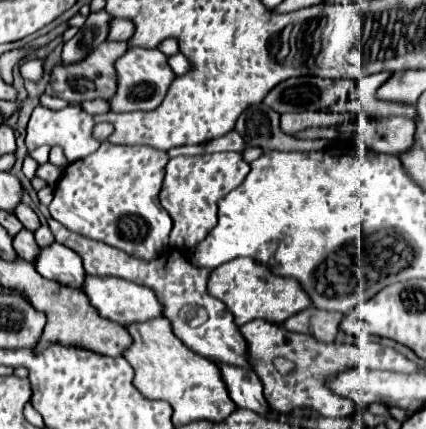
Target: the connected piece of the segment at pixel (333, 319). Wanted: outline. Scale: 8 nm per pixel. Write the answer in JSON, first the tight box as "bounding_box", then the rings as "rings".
{"bounding_box":[283,306,343,342],"rings":[[[309,306],[299,314],[291,316],[283,326],[291,332],[311,334],[321,342],[333,342],[339,332],[341,320],[343,320],[341,312],[329,312],[329,310],[319,310],[315,306]]]}

